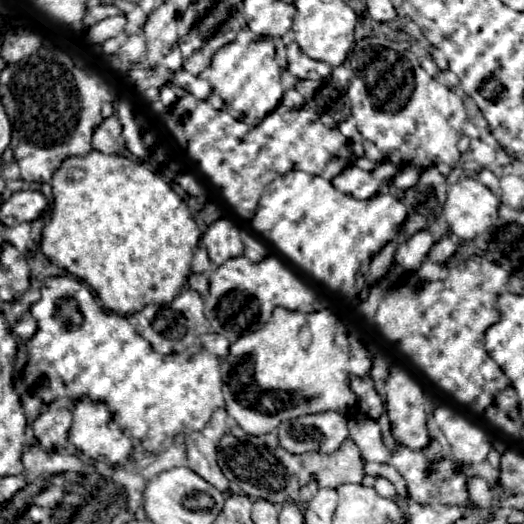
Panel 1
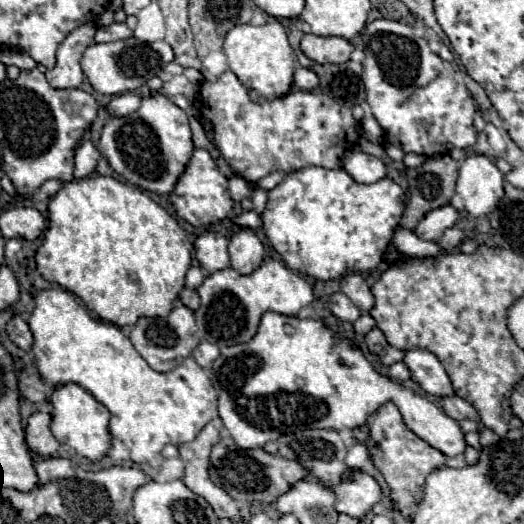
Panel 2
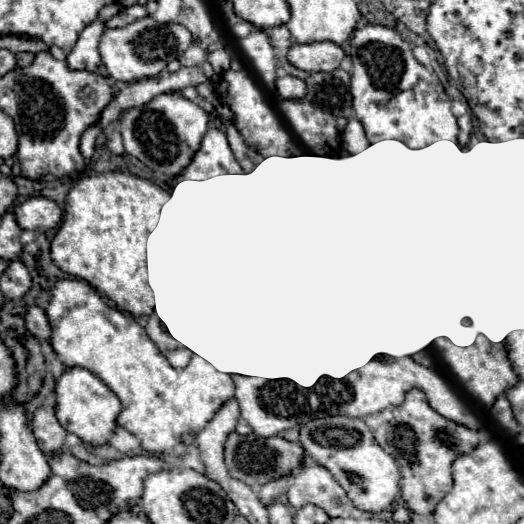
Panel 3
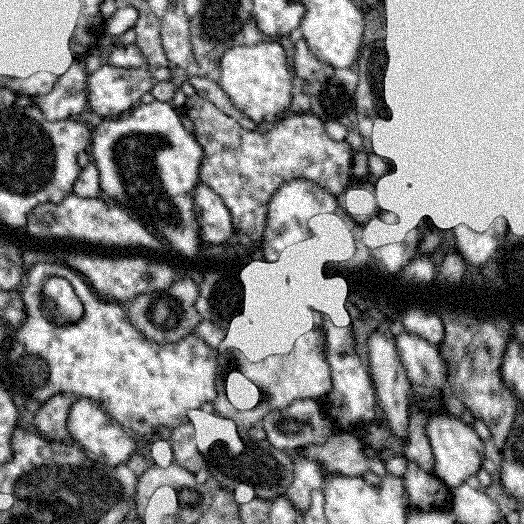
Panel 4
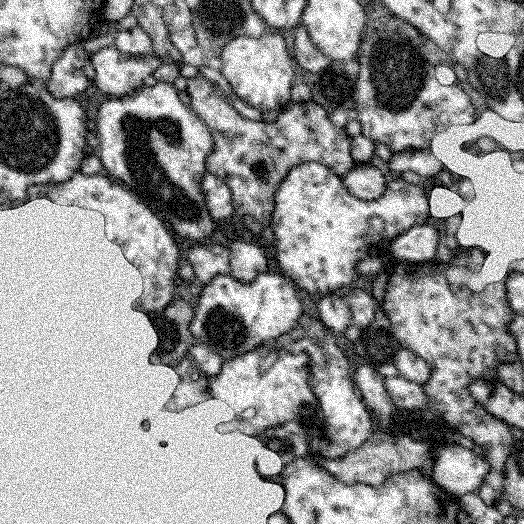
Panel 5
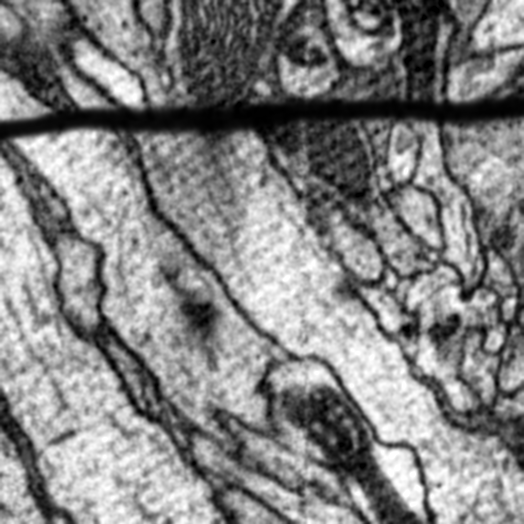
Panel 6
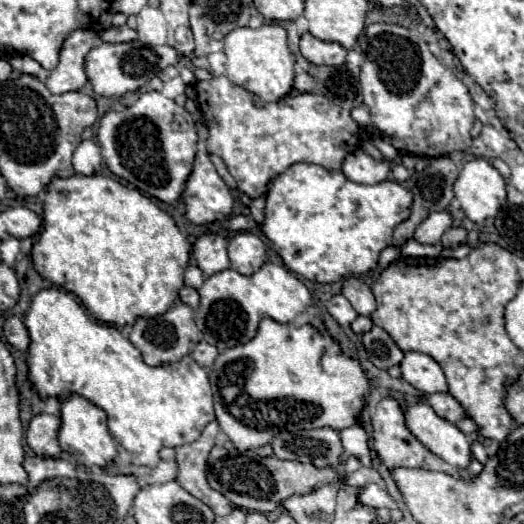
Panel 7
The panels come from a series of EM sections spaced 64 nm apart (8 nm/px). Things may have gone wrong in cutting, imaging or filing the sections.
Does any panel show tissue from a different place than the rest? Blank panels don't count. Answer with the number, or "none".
6

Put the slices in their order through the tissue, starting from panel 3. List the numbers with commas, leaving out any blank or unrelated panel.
3, 2, 7, 1, 4, 5

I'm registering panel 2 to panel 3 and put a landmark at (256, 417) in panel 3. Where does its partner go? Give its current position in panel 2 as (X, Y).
(240, 428)

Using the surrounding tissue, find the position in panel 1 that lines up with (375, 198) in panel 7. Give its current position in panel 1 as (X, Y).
(365, 209)

